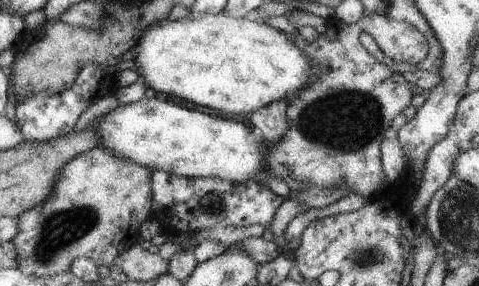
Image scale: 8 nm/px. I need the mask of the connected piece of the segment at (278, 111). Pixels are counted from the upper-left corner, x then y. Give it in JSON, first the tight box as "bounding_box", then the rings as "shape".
{"bounding_box":[248,99,289,143],"shape":[[[281,99],[281,101],[275,101],[271,105],[257,109],[255,113],[248,115],[251,127],[260,133],[267,142],[279,143],[289,129],[287,107],[287,101]]]}

